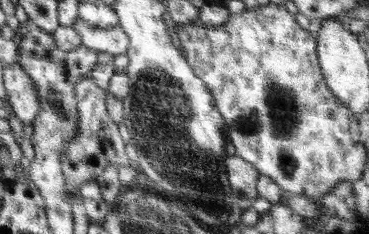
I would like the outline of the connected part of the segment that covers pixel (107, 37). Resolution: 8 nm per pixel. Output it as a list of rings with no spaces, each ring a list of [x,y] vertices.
[[[78,17],[71,26],[79,34],[81,43],[98,53],[107,52],[116,56],[129,49],[129,38],[120,25],[102,28],[89,25]]]

